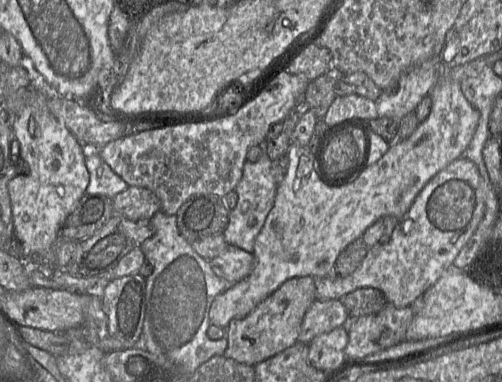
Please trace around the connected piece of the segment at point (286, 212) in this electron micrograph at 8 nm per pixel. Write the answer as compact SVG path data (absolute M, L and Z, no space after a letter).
M440 75L428 95L432 101L428 117L418 124L408 138L397 143L390 143L388 151L377 162L364 167L350 181L341 184L328 183L324 175L320 175L315 154L307 146L295 143L290 145L287 151L289 158L287 172L277 185L274 205L254 242L253 269L246 278L230 285L225 292L215 297L209 310L211 324L227 328L232 319L240 319L248 315L260 302L290 278L337 276L334 274L334 263L338 255L350 243L362 237L369 226L384 216L402 218L428 181L463 155L476 131L480 118L479 111L468 102L462 93L460 82L449 77Z

